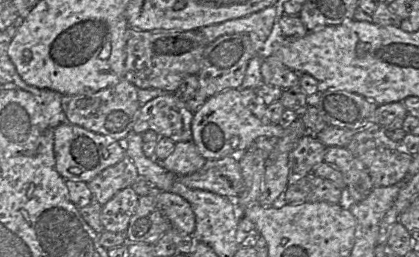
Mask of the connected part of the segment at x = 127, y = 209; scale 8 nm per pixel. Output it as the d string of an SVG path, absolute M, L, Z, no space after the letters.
M132 187L117 192L101 207L101 224L104 231L125 234L129 221L138 206L139 196Z

